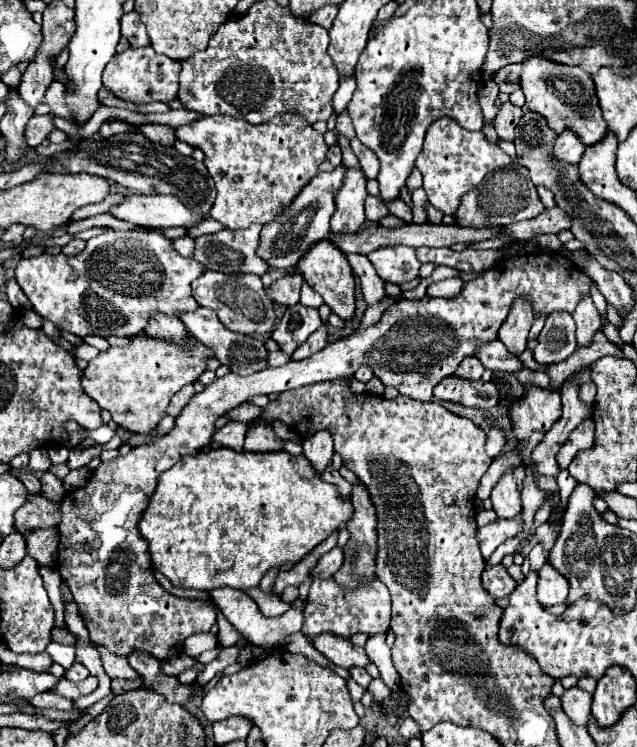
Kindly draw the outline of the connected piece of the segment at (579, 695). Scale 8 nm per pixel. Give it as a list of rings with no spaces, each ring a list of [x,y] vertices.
[[[570,688],[564,692],[562,700],[562,708],[566,712],[566,716],[572,720],[572,724],[576,726],[586,726],[590,720],[590,706],[592,706],[592,696],[580,688]]]

